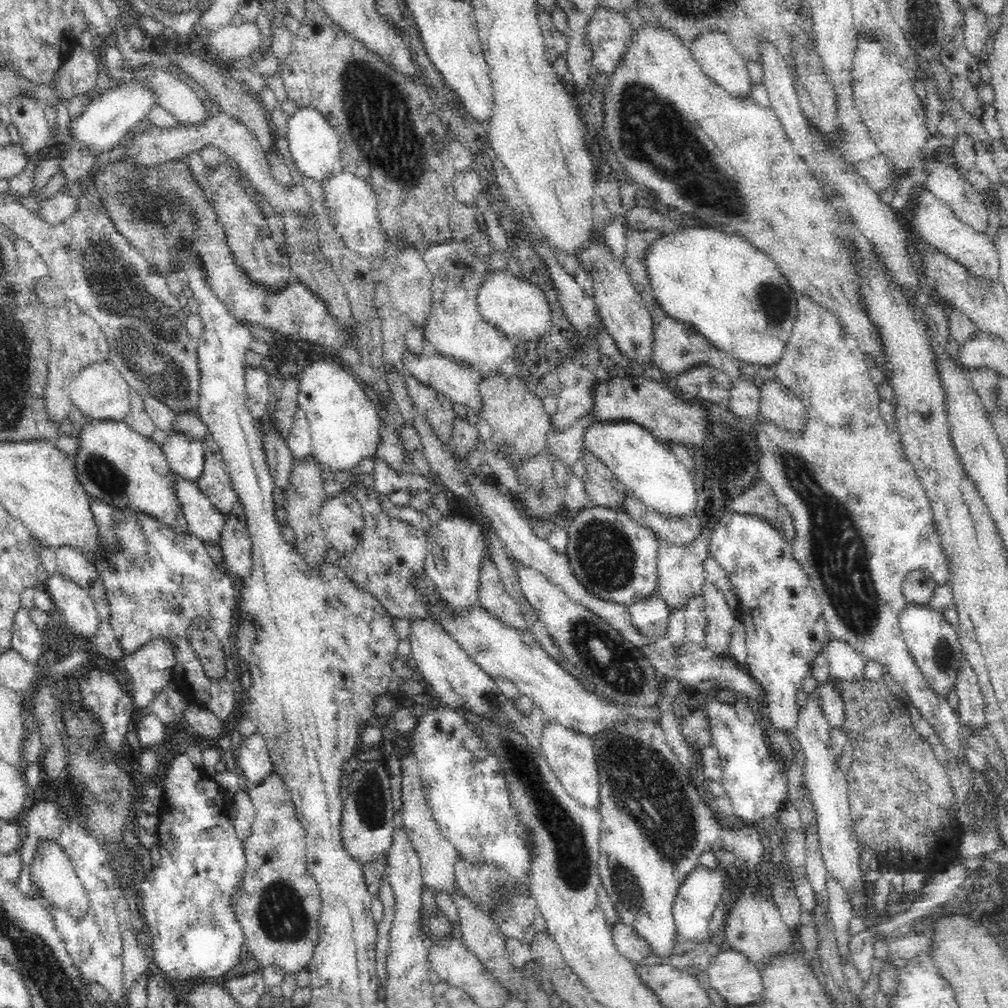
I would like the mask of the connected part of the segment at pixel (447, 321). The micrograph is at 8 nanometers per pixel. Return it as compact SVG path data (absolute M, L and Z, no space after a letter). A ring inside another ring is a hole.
M482 232L474 233L465 243L450 239L428 250L421 255L433 276L433 311L430 320L422 325L423 339L444 358L459 367L474 370L483 377L481 382L494 380L502 375L502 365L513 358L515 344L503 337L478 318L474 310L474 298L478 294L478 282L482 272L489 270L486 257L490 250L488 236Z

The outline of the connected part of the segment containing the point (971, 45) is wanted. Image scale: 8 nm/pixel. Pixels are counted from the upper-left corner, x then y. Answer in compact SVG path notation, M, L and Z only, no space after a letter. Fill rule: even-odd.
M979 6L965 9L965 45L979 58L984 56L986 40L993 36L988 21L987 13Z

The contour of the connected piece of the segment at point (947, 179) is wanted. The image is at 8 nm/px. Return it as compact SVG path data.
M934 163L925 179L927 189L943 202L960 223L983 235L992 235L988 210L977 188L959 176L951 164Z

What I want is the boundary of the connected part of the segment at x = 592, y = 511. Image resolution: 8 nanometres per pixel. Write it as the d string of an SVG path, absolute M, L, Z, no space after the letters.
M588 505L568 522L568 535L566 558L586 594L623 607L653 595L658 538L650 529L640 526L627 511Z

